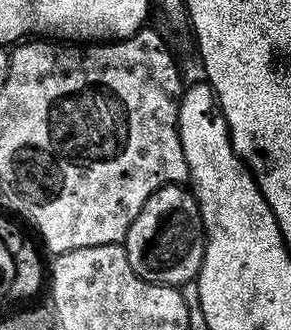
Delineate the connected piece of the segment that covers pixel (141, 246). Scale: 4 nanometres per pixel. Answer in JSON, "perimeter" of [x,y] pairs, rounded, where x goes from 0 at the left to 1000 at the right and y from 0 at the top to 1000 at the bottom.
{"perimeter":[[[615,558],[540,570],[540,582],[498,606],[485,642],[471,642],[471,667],[457,667],[416,736],[443,812],[502,855],[622,873],[639,855],[680,845],[704,730],[698,670],[667,585],[629,573],[643,570]]]}

